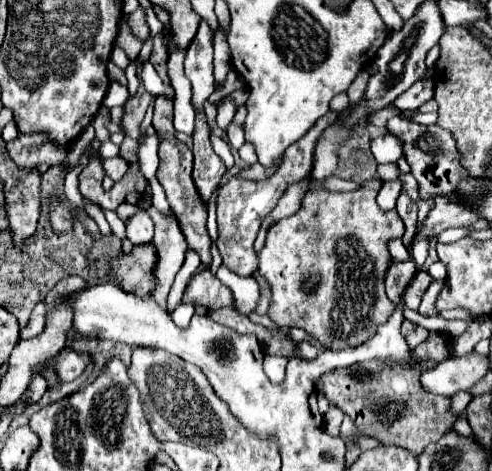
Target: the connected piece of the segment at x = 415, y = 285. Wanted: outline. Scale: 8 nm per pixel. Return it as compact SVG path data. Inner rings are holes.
M427 271L417 273L417 277L415 277L413 283L409 285L409 289L405 291L405 303L407 303L409 309L413 309L413 311L419 309L421 297L423 297L423 293L427 291L427 287L429 287L431 281L433 281L433 279L431 279L431 275L429 275Z

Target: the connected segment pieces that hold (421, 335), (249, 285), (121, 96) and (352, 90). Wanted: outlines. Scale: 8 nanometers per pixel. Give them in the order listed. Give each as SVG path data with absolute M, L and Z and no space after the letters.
M405 319L403 325L401 325L401 333L405 335L405 339L407 339L407 343L409 343L411 347L417 347L419 343L423 343L423 341L429 337L429 331L427 331L427 329L423 329L423 327L407 321L407 319Z
M225 265L217 269L215 277L233 291L233 297L237 301L237 313L249 315L255 311L255 305L259 299L259 285L253 277L233 275L233 271L229 271Z
M111 83L111 85L109 85L109 91L107 91L105 99L103 99L103 103L105 103L107 107L123 107L127 99L129 99L129 89L127 89L127 85Z
M365 70L359 72L353 83L349 86L349 89L346 91L350 103L357 103L364 97L369 78L370 75Z

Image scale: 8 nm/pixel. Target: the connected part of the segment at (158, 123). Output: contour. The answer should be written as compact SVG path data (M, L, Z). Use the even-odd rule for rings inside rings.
M159 95L155 99L155 113L153 113L153 127L157 129L157 133L161 135L161 147L159 147L159 183L163 185L165 193L167 193L167 201L171 205L171 211L187 239L187 245L193 247L201 261L205 265L211 263L211 251L209 251L209 245L211 245L211 237L207 233L207 203L203 201L203 197L197 193L199 189L195 187L195 181L193 181L193 153L189 151L189 147L185 147L183 143L177 143L173 133L173 101L167 99L165 95Z

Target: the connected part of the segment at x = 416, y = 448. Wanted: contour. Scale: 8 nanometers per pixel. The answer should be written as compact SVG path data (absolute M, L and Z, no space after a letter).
M361 363L323 373L319 379L319 391L323 391L331 405L347 413L361 433L371 435L381 443L409 447L409 451L419 455L423 447L449 431L455 421L455 417L447 411L449 399L421 391L421 385L417 383L421 373L423 371L409 371L401 367L381 367L381 363Z

